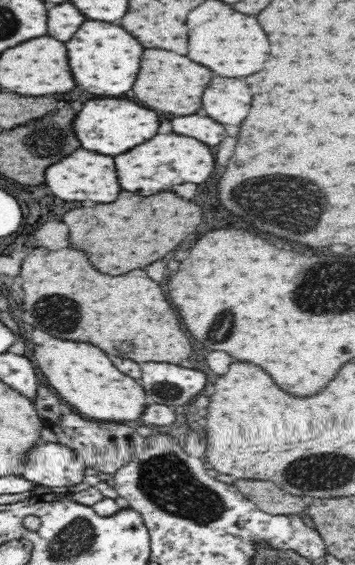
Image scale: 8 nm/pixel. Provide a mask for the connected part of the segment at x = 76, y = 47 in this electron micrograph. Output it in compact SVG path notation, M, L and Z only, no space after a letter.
M84 22L78 28L78 34L66 42L66 50L76 86L96 96L122 96L136 80L138 62L144 48L118 26L104 22Z

